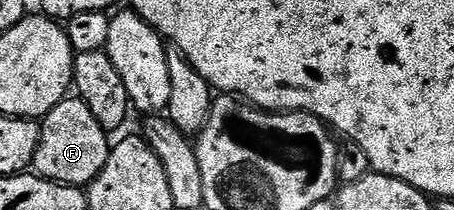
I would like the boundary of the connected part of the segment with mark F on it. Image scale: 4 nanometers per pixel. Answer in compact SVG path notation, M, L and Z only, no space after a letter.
M78 97L62 99L48 115L43 116L39 128L39 144L33 164L34 174L54 183L83 187L92 183L105 169L112 144L107 143L108 132L93 117L89 105Z

